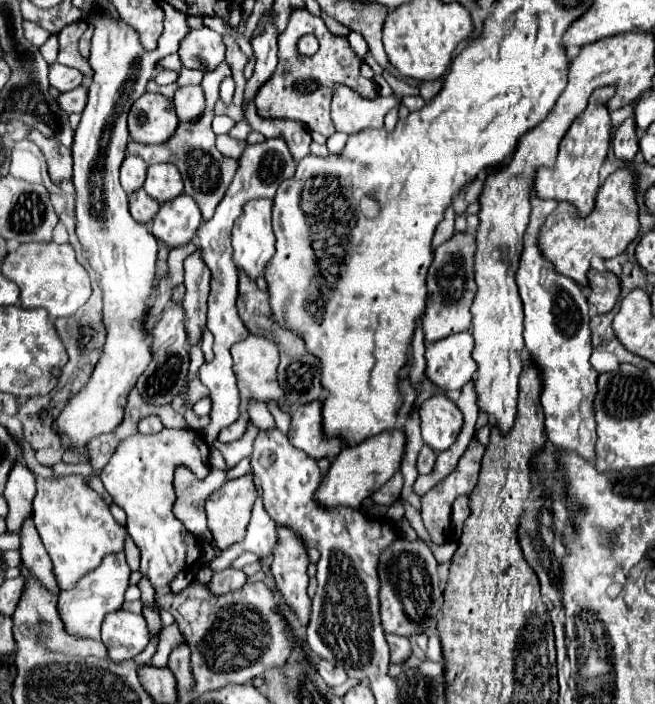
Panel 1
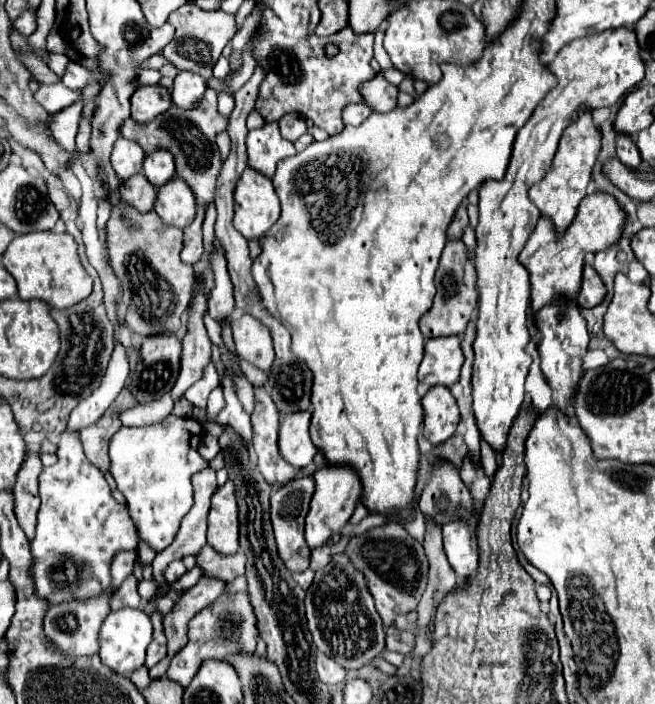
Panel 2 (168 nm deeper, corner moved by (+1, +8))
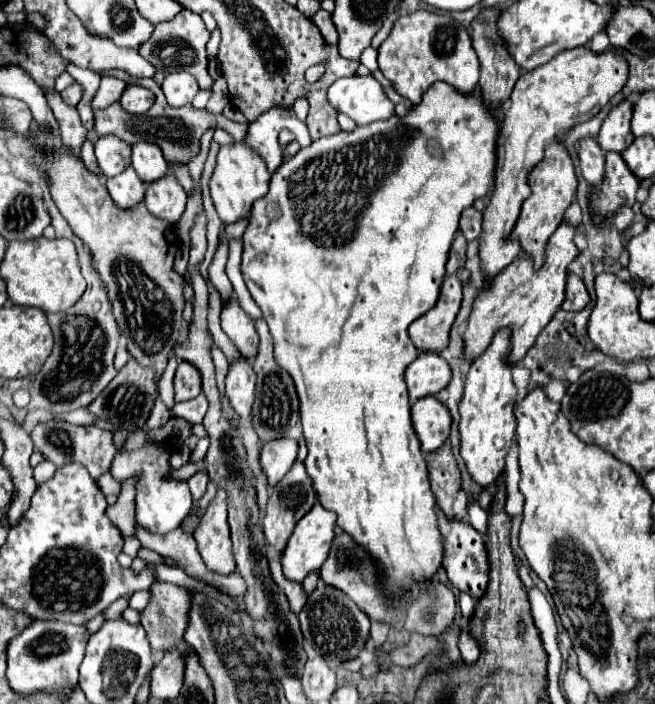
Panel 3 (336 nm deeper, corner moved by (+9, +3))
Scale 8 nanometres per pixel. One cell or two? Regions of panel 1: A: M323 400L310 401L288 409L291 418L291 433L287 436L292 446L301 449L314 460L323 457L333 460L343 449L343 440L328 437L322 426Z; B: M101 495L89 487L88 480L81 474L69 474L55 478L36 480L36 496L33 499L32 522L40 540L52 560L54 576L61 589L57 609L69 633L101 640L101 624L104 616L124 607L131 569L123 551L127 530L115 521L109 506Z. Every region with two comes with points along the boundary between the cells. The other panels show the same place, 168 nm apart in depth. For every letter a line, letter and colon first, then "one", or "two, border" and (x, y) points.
A: one
B: two, border (122, 550), (106, 555), (98, 565), (88, 570), (70, 587), (61, 590)

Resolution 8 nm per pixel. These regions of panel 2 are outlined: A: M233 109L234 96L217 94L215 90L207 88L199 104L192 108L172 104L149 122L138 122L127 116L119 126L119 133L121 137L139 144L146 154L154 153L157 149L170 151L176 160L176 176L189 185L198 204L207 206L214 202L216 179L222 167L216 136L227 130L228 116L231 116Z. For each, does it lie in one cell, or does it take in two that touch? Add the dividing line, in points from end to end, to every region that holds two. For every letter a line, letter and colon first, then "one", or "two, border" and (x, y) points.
A: two, border (218, 94), (217, 109), (220, 113), (227, 116)

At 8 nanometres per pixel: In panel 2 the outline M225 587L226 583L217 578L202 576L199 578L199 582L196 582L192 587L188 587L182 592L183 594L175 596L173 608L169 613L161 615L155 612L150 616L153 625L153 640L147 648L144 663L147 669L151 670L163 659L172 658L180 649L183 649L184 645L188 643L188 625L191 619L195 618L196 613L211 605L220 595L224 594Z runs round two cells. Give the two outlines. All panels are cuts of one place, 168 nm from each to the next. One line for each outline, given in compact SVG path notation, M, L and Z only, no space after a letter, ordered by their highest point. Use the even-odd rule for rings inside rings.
M202 576L199 582L188 587L183 594L175 596L173 608L162 615L168 658L174 657L188 643L188 625L191 619L224 594L225 587L226 583L217 578Z
M155 612L150 616L153 625L153 640L147 648L146 661L144 665L151 670L157 663L168 658L168 650L166 646L166 637L163 633L162 615Z

